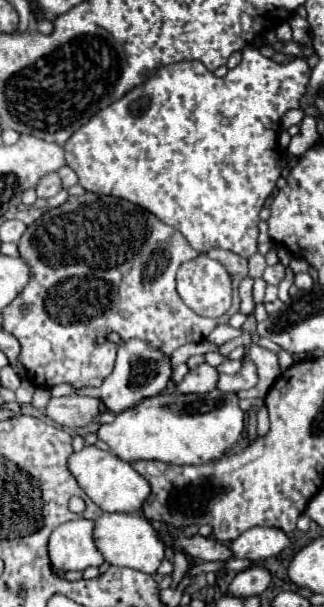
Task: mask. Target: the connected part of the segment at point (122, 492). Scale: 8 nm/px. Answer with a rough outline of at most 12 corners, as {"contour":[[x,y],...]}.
{"contour":[[85,446],[67,470],[103,512],[137,512],[149,482],[113,452]]}

